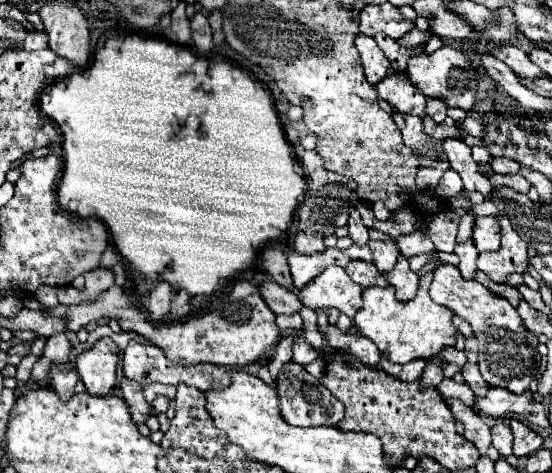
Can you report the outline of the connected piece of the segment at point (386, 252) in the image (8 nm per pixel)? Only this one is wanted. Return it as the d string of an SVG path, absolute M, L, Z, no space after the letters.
M369 229L369 247L373 247L373 257L375 257L375 267L385 273L393 269L399 257L399 247L397 243L383 231Z

